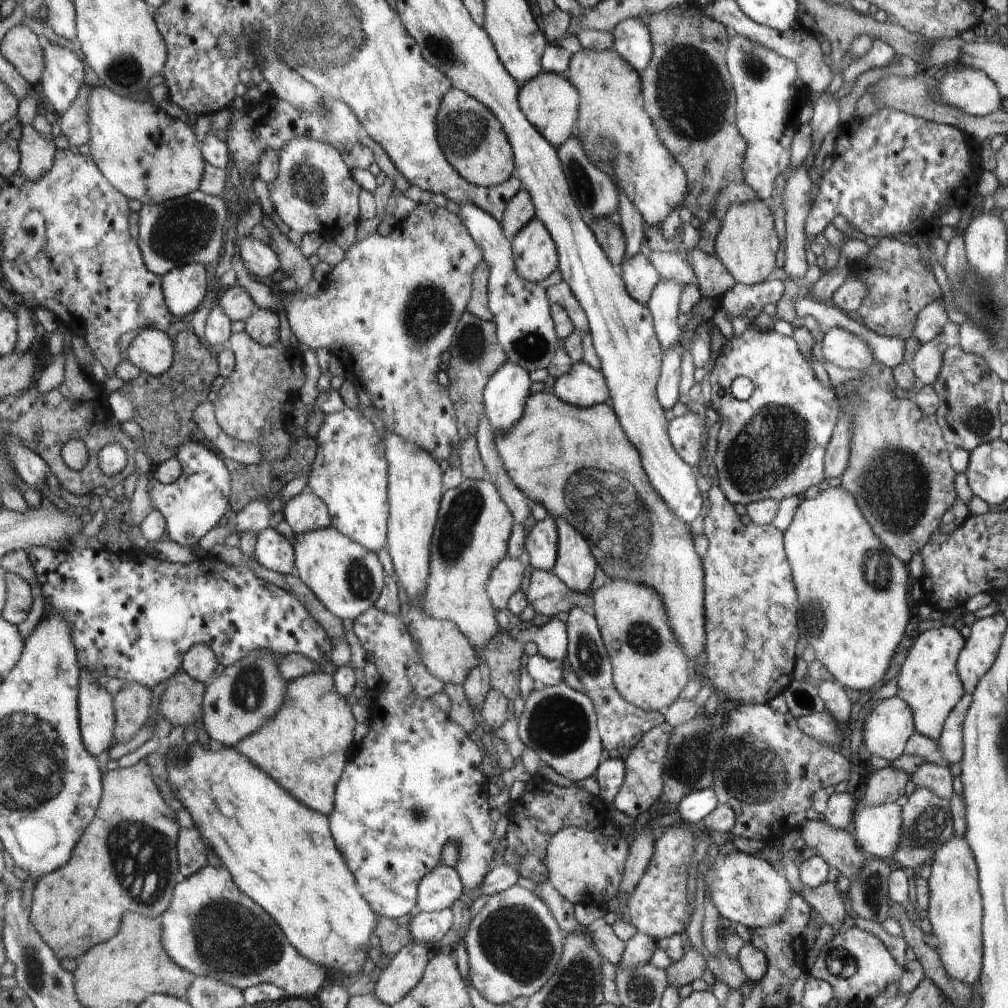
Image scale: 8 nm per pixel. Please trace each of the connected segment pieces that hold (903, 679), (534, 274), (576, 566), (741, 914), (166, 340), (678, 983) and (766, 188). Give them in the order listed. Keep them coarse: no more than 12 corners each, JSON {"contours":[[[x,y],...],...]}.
{"contours":[[[952,626],[922,632],[898,676],[915,731],[936,740],[962,700]],[[534,218],[510,239],[516,272],[540,282],[559,268],[555,240]],[[556,518],[551,572],[570,590],[592,589],[597,560],[568,519]],[[718,852],[706,890],[726,923],[782,922],[792,890],[766,860]],[[142,329],[127,351],[142,372],[159,377],[174,366],[168,332]],[[684,935],[684,955],[666,969],[668,984],[680,988],[702,978],[706,960]],[[729,38],[743,181],[768,203],[808,90],[796,62]]]}

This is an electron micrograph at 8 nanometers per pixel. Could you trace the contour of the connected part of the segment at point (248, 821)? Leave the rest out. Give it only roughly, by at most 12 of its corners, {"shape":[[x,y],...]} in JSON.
{"shape":[[236,748],[159,751],[238,886],[326,971],[378,918],[331,835]]}

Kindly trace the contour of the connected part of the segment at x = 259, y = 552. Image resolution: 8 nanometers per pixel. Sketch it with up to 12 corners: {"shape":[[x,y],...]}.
{"shape":[[272,527],[249,551],[262,566],[291,575],[292,546]]}

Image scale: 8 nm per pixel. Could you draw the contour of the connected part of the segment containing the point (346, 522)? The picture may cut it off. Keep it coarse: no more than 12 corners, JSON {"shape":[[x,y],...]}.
{"shape":[[365,412],[325,415],[307,489],[366,550],[386,544],[388,464]]}

